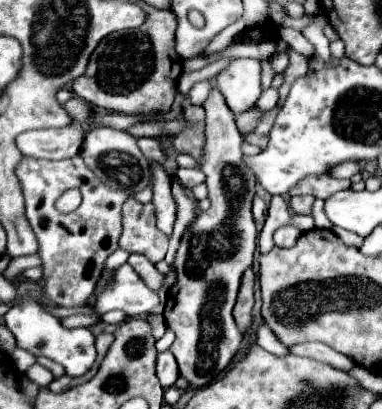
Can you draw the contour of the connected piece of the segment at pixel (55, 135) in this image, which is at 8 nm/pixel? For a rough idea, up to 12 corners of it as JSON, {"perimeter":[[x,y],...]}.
{"perimeter":[[36,129],[16,137],[24,157],[78,155],[86,129]]}

